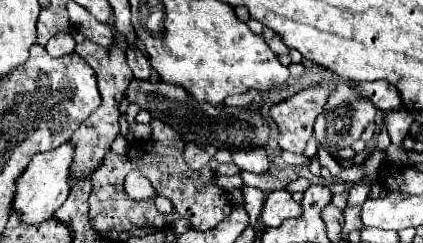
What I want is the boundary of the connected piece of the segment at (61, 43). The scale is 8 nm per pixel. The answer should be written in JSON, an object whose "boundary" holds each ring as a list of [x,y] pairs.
{"boundary":[[[56,33],[48,43],[46,43],[46,51],[52,55],[52,57],[64,57],[68,53],[74,51],[74,39],[70,33]]]}

